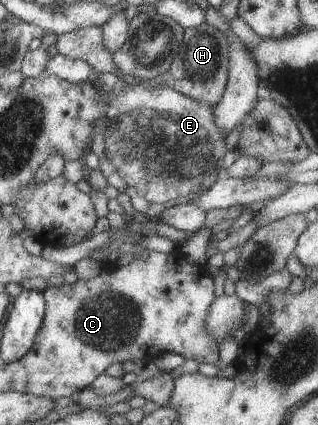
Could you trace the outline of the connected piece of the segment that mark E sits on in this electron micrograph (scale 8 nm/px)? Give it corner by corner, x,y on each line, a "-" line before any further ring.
120,79
118,86
118,91
111,93
109,107
105,111
105,115
101,116
95,122
95,133
89,147
92,153
94,153
99,160
98,169
106,178
107,185
115,187
119,193
125,193
128,195
135,216
142,219
156,217
156,215
160,215
162,212
166,211
172,206
178,206
179,204
190,204
193,201
194,196
199,196
217,181
220,170
218,167
216,167
216,161
218,161
218,159
222,159
222,157
224,157
224,153
226,153
226,145
224,145
226,130
221,130
215,124
213,111
214,105
211,106
210,104
199,102
194,98
190,98
187,95
182,95
180,92
174,91
174,88
170,87
169,84
155,86
152,82
149,82
145,86
128,85
126,82

